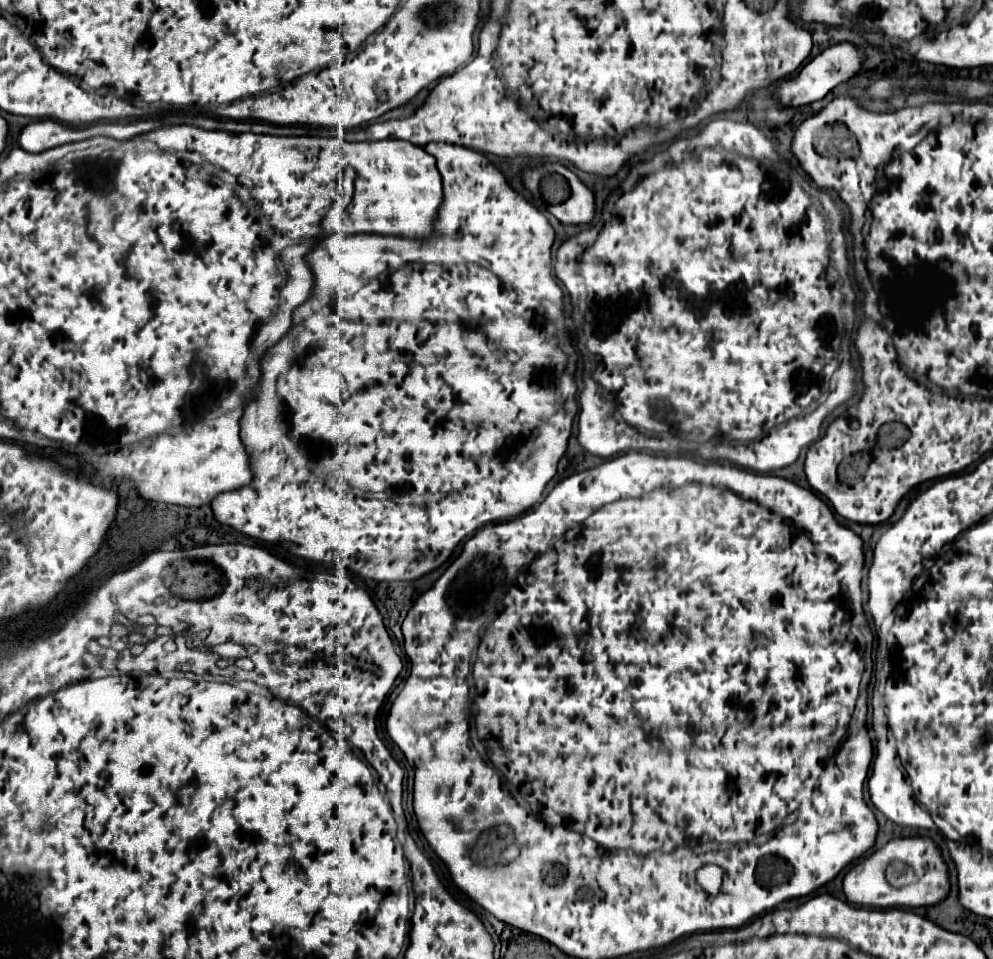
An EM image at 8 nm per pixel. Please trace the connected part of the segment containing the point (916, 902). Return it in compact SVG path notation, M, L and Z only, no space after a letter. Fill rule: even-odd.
M920 836L890 840L890 844L858 862L844 876L844 894L848 902L872 908L932 906L946 898L948 888L948 868L942 860L940 850L930 838Z

